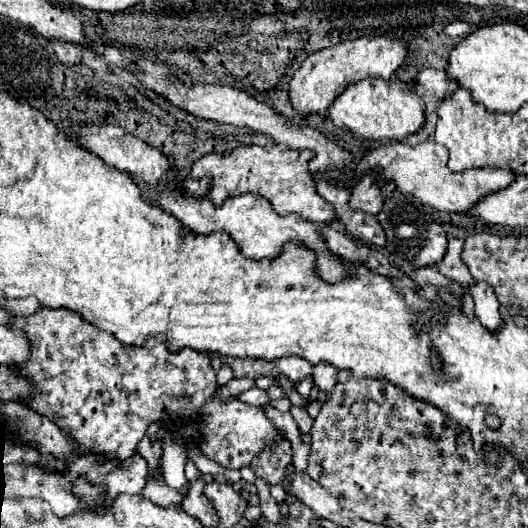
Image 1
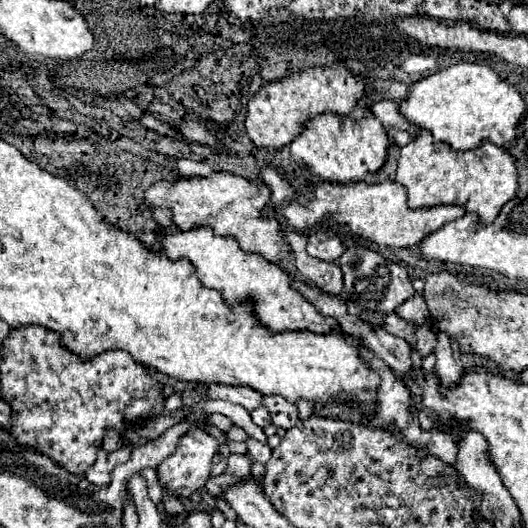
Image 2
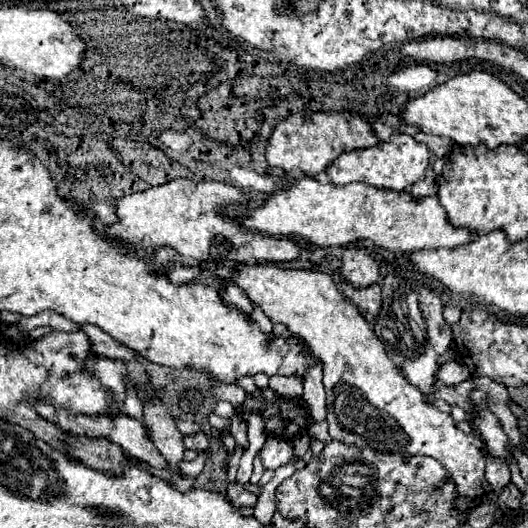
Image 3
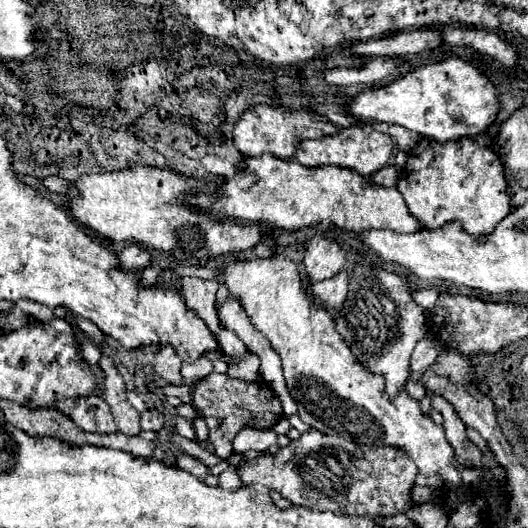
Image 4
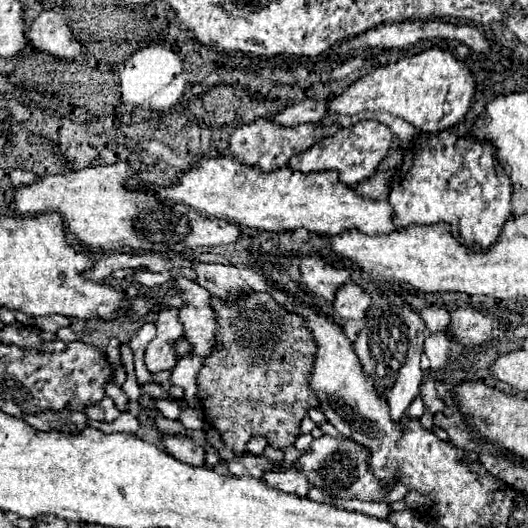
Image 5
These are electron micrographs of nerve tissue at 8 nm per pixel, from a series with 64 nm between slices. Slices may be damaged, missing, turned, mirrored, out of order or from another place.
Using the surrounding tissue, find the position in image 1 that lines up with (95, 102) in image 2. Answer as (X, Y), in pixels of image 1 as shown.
(129, 62)

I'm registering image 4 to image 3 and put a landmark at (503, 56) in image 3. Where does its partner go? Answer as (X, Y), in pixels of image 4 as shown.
(489, 39)

